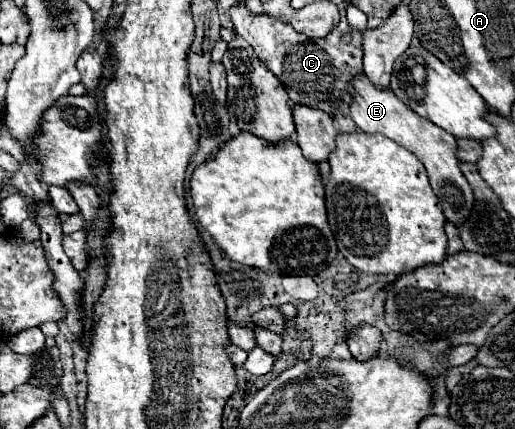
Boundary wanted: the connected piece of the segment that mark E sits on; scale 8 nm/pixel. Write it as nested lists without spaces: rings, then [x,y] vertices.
[[[363,73],[355,77],[351,85],[353,85],[351,119],[355,121],[355,125],[365,133],[383,133],[401,147],[409,149],[425,165],[431,179],[431,187],[441,201],[447,221],[461,225],[473,209],[473,191],[459,169],[459,161],[455,155],[457,139],[447,131],[439,129],[437,125],[431,125],[431,121],[427,121],[425,117],[415,115],[413,109],[403,105],[403,101],[399,101],[389,89],[379,89],[377,85],[371,85],[371,81],[367,81]]]

